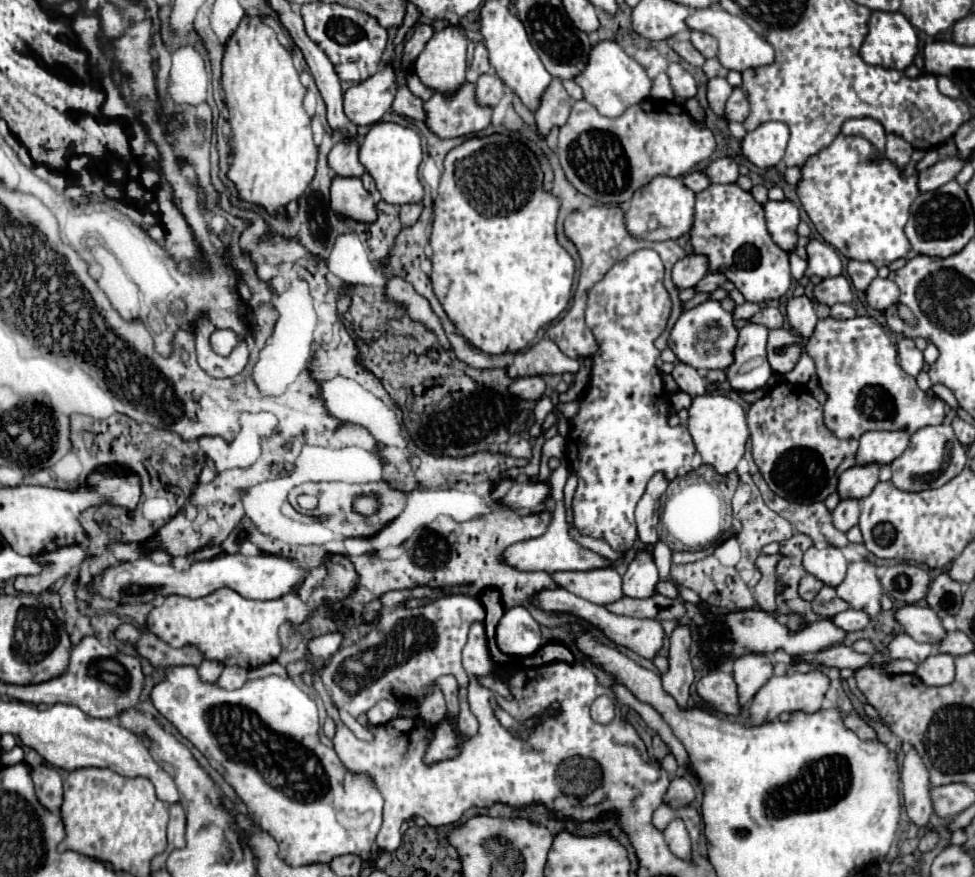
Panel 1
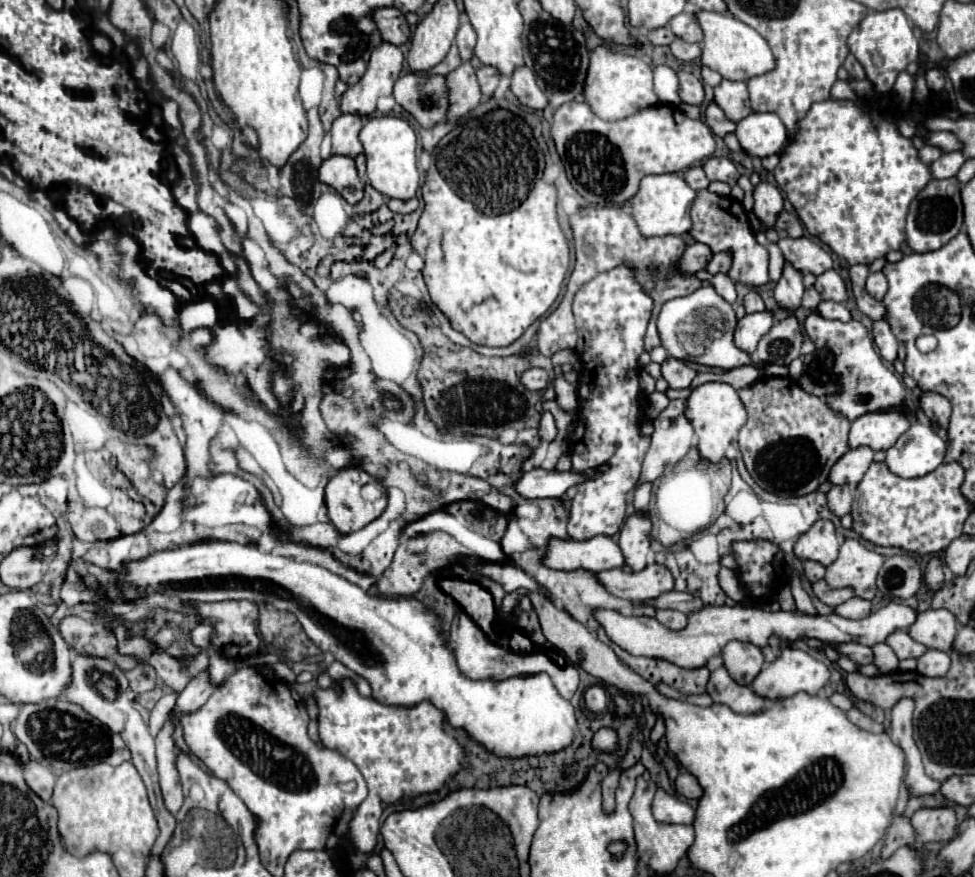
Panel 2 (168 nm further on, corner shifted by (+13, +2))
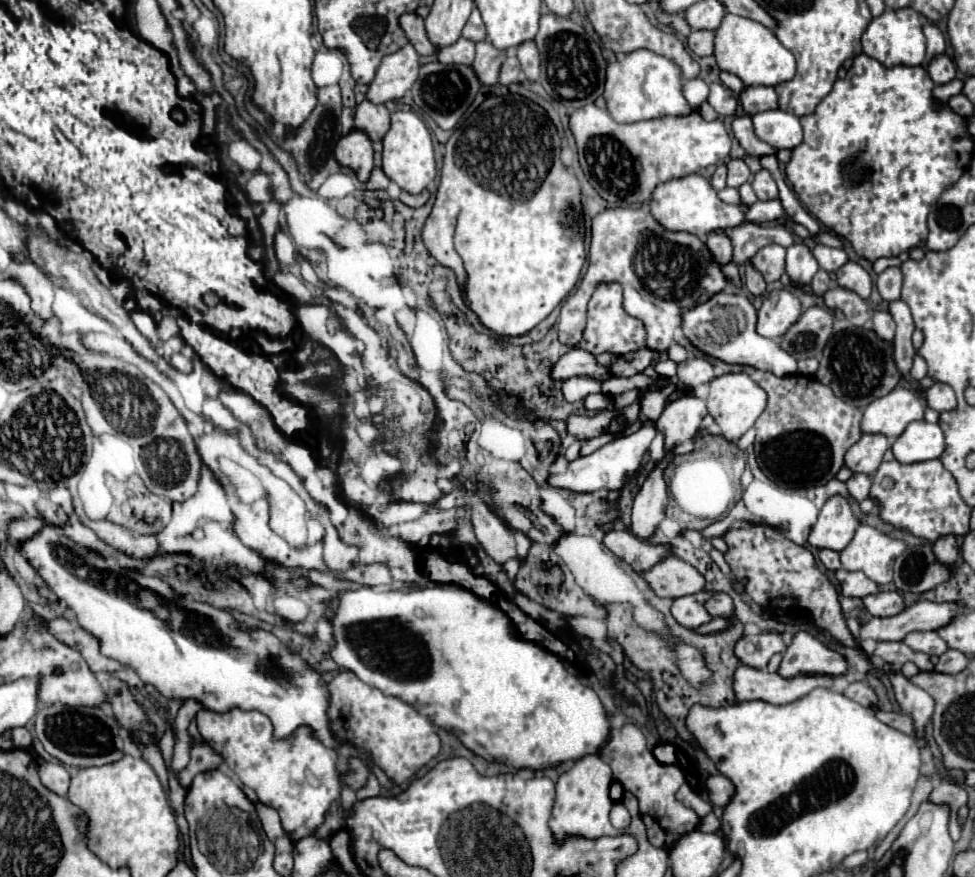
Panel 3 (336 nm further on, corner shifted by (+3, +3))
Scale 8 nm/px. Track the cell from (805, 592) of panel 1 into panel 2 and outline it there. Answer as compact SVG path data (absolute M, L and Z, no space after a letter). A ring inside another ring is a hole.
M805 561L803 571L805 571L805 577L809 579L809 583L817 583L817 581L821 581L825 577L825 567L815 563L815 561Z

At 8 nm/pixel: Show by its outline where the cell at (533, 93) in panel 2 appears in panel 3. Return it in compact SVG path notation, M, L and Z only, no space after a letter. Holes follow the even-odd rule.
M535 40L523 42L523 46L517 46L515 52L517 52L517 58L519 58L521 68L527 74L527 78L529 80L537 80L539 78L541 58L539 58L539 48L535 46Z

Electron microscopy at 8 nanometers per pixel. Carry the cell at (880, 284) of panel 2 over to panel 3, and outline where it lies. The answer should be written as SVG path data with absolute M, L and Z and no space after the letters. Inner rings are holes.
M887 268L887 270L883 270L875 284L877 284L877 290L879 290L883 300L887 300L887 302L899 300L901 286L903 286L901 268Z

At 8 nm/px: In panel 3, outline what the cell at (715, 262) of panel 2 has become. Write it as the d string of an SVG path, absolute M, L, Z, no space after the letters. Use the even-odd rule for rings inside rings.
M745 222L741 226L727 230L727 234L733 240L733 262L735 264L747 262L767 244L781 244L781 246L789 248L795 242L793 232L783 224L757 226L757 224Z

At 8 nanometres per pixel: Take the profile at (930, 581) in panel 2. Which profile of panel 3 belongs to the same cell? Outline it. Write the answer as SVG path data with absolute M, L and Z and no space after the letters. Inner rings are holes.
M947 534L943 538L937 538L933 542L933 550L935 550L935 556L941 564L953 564L959 556L959 544L957 544L957 538L953 534Z

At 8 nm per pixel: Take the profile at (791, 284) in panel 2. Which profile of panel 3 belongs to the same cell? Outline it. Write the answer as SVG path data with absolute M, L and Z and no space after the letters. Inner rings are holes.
M793 244L787 248L787 274L801 284L811 284L813 274L819 270L811 250L805 244Z

